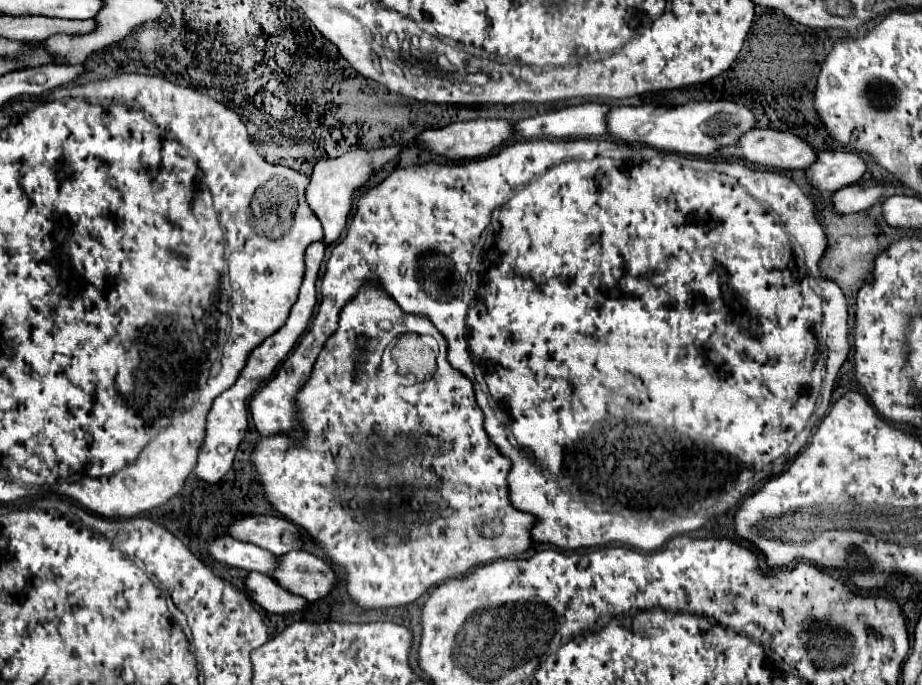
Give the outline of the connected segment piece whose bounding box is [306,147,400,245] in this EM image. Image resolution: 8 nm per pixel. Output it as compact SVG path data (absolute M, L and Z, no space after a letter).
M384 147L384 149L376 149L376 151L350 151L344 157L338 159L330 159L330 161L320 161L314 165L314 171L310 175L310 183L306 187L306 203L312 209L312 213L320 219L322 229L324 229L324 245L334 243L340 233L346 227L346 219L348 213L352 209L352 203L360 191L360 187L378 171L384 167L386 161L394 159L398 155L400 147Z

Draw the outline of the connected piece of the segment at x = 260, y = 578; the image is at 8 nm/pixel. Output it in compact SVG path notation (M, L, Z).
M250 571L244 579L244 585L248 587L250 597L270 613L292 613L306 607L306 601L302 597L296 597L290 591L276 587L276 583L270 581L264 573Z

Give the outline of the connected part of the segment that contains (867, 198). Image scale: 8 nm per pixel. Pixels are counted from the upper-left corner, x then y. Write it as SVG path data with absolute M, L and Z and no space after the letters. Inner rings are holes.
M874 183L850 185L836 191L832 195L832 203L838 215L850 215L850 213L858 213L872 207L880 199L882 191L884 191L882 185L874 185Z

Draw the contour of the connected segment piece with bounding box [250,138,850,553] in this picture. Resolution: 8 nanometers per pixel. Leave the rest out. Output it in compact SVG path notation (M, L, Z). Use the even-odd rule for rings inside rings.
M578 138L578 139L572 139L572 140L571 140L571 139L569 139L569 140L560 140L560 141L554 141L554 140L550 140L550 139L532 139L532 140L525 140L525 141L517 141L517 142L515 142L515 143L514 143L514 145L508 145L508 147L502 147L502 149L500 149L500 151L496 151L496 153L492 153L492 155L486 155L486 157L484 157L484 159L476 159L476 161L464 161L464 163L454 163L454 165L438 165L438 163L424 163L424 165L410 165L410 167L406 167L406 169L396 169L396 171L392 171L392 173L390 173L390 175L388 175L388 177L386 177L386 179L384 179L384 181L382 181L382 183L378 183L378 185L376 185L376 187L372 187L372 189L366 189L366 191L364 191L364 193L360 193L360 197L358 197L358 199L356 199L356 211L354 211L354 217L352 217L352 223L350 223L350 225L348 225L348 233L346 233L346 239L344 239L344 241L340 241L340 243L338 243L338 245L336 245L336 247L334 247L334 249L332 249L332 255L330 255L330 259L328 259L328 263L326 263L326 273L324 273L324 277L322 277L322 287L320 287L320 291L322 291L322 303L320 303L320 309L318 309L318 313L316 313L316 317L314 317L314 321L312 321L312 327L310 327L310 329L308 329L308 331L306 331L306 333L304 333L304 335L302 335L302 339L300 339L300 341L298 341L298 345L296 345L296 349L294 349L294 351L292 351L292 353L290 353L290 355L288 355L288 357L286 357L286 359L284 359L284 363L280 363L280 367L278 367L278 371L276 371L276 375L274 375L274 377L272 377L272 379L270 379L270 381L268 381L268 383L266 383L266 385L264 385L264 387L262 387L262 389L260 389L260 393L254 393L254 395L252 395L252 399L250 399L250 413L252 413L252 421L254 421L254 425L256 425L256 429L258 429L258 433L260 433L260 435L274 435L274 433L290 433L290 435L298 435L298 433L300 433L300 429L298 429L298 423L296 423L296 407L294 407L294 395L296 395L296 393L298 393L298 391L300 391L300 387L302 387L302 383L306 383L306 379L308 379L308 377L310 377L310 371L312 371L312 365L314 365L314 359L316 359L316 357L318 357L318 353L320 353L320 349L322 349L322 345L324 345L324 343L326 343L326 339L328 339L328 337L330 337L330 335L332 335L332 333L334 333L334 331L336 331L336 327L338 327L338 315L340 315L340 309L342 309L342 307L344 307L344 303L346 303L346 299L352 299L352 297L354 297L354 295L356 295L356 293L358 293L358 289L360 289L360 285L362 285L362 283L366 283L366 281L374 281L374 283L380 283L380 285L382 285L382 287L384 287L384 289L386 289L386 291L388 291L388 293L390 293L390 295L392 295L392 299L394 299L394 301L396 301L396 303L398 303L398 305L400 305L400 307L402 307L402 309L404 309L404 311L406 311L406 313L420 313L420 315L428 315L428 319L430 319L430 321L432 321L432 323L434 323L434 325L436 325L436 327L440 327L440 329L438 329L438 331L440 331L440 333L442 333L442 335L444 335L444 337L446 337L446 341L448 341L448 361L450 361L450 363L452 363L452 365L454 365L454 367L458 367L458 369L460 369L460 371L462 371L462 373L464 373L464 375L466 375L466 377L470 377L470 379L472 379L472 381L474 381L474 392L475 392L475 398L476 398L476 402L477 402L477 404L478 404L478 405L480 405L480 409L482 409L482 411L484 411L484 417L486 417L486 421L484 421L484 427L486 427L486 433L488 433L488 435L490 435L490 439L492 439L492 441L494 441L494 443L496 443L496 445L498 445L498 447L500 447L500 451L502 451L502 453L504 453L504 455L506 455L506 457L508 457L508 459L510 459L510 461L512 461L512 471L510 471L510 475L508 475L508 485L510 485L510 497L512 497L512 505L514 505L514 507L516 507L516 509L520 509L520 511L526 511L526 513L532 513L532 515L536 515L536 517L538 517L538 521L536 521L536 525L534 525L534 529L532 529L532 537L534 537L534 541L538 541L538 543L552 543L552 545L558 545L558 547L560 547L560 549L578 549L578 547L584 547L584 548L589 548L589 547L604 547L604 545L610 545L610 543L620 543L620 545L628 545L628 547L636 547L636 551L640 551L640 550L637 550L637 549L642 549L642 553L654 553L654 551L660 551L660 549L664 549L664 547L666 547L666 545L668 545L668 543L670 543L670 541L672 541L672 539L674 539L674 537L676 537L676 535L687 535L687 534L688 534L688 533L690 533L690 531L696 531L696 529L700 529L700 527L702 527L702 525L704 525L704 523L706 523L706 519L708 519L708 517L712 517L712 515L718 515L718 513L724 513L724 511L728 511L728 509L730 509L730 507L732 507L732 505L736 505L736 503L738 503L738 501L740 501L740 499L742 499L742 497L744 497L744 495L746 495L746 493L742 493L742 491L738 491L738 489L734 489L734 483L738 483L738 475L742 475L742 471L758 471L758 469L760 469L760 467L764 467L764 465L768 465L768 463L772 463L772 461L774 461L774 459L778 459L778 457L780 457L780 455L784 455L784 453L786 453L786 449L788 449L788 447L790 447L790 443L792 443L792 441L794 441L794 437L796 437L796 435L798 435L798 433L800 433L800 431L802 431L802 429L804 429L804 427L806 427L806 423L808 423L808 419L810 419L810 415L812 415L812 411L814 411L814 407L816 407L816 395L818 395L818 393L820 393L820 391L822 391L822 387L820 387L820 385L824 385L824 377L826 377L826 371L828 371L828 363L826 363L826 361L828 361L828 357L830 357L830 355L834 355L834 377L836 377L836 373L838 373L838 369L840 369L840 367L842 367L842 363L844 363L844 361L846 361L846 357L848 357L848 351L850 351L850 343L848 343L848 307L846 307L846 297L844 297L844 293L843 293L843 292L842 292L842 291L840 291L840 287L839 287L839 286L838 286L838 285L832 285L832 283L830 283L830 281L826 281L826 279L820 279L820 275L818 275L818 271L816 271L816 269L818 269L818 259L820 259L820 257L822 257L822 255L824 255L824 249L826 249L826 235L824 235L824 231L822 231L822 227L820 227L820 223L818 223L818 221L816 221L816 217L814 217L814 203L812 203L812 201L810 201L810 199L808 199L808 197L806 197L806 195L804 195L804 193L802 193L802 191L800 191L800 187L798 187L798 185L796 185L796 183L794 183L794 181L790 181L790 179L788 179L788 177L786 177L786 175L782 175L782 173L776 173L776 171L760 171L760 169L752 169L752 167L750 167L750 165L746 165L746 163L738 163L738 161L724 161L724 163L708 163L708 161L704 161L704 159L688 159L688 155L680 155L680 153L662 153L662 151L656 151L656 149L652 149L652 147L644 147L644 145L616 145L616 143L615 143L615 142L614 142L614 141L613 141L613 143L612 143L612 142L610 142L610 141L606 141L606 140L603 140L603 139L593 139L593 138ZM480 237L484 237L484 243L482 243L482 249L480 249L480 251L478 251L478 259L476 259L476 263L474 263L474 259L472 259L472 251L474 251L474 247L476 247L476 243L478 243L478 241L480 241ZM794 241L796 241L796 245L798 245L798 247L800 247L800 249L802 249L802 255L800 255L800 253L796 253L796 249L794 249ZM470 263L472 263L472 283L470 283L470 295L472 295L472 299L470 299L470 303L468 303L468 305L466 305L466 303L464 303L464 301L462 301L462 295L464 295L464 287L466 287L466 277L468 277L468 269L470 269ZM468 345L470 345L470 349L472 349L472 353L474 353L474 357L476 357L476 359L478 359L478 361L480 361L480 363L486 363L486 371L484 371L484 377L486 377L486 383L488 383L488 389L490 389L490 395L489 395L489 394L488 394L488 391L485 391L485 390L484 390L484 389L483 389L483 388L482 388L482 387L481 387L481 386L480 386L480 385L479 385L479 384L478 384L478 383L477 383L477 382L476 382L476 379L475 379L475 376L474 376L474 361L473 361L473 359L472 359L472 355L471 355L471 354L470 354L470 349L468 349ZM714 467L722 467L722 479L714 479ZM550 473L552 473L552 475L554 475L554 479L556 479L556 481L558 481L558 483L560 483L560 487L566 487L566 489L568 489L568 491L570 491L570 493L572 493L572 495L574 495L574 497L576 497L576 499L574 499L574 497L572 497L572 495L570 495L570 493L568 493L568 491L564 491L564 489L560 489L560 487L558 487L558 483L556 483L556 481L554 481L554 479L552 479L552 475L550 475ZM634 493L644 493L644 495L646 495L646 493L648 493L648 505L626 505L626 503L646 503L646 499L644 499L644 501L634 501Z

